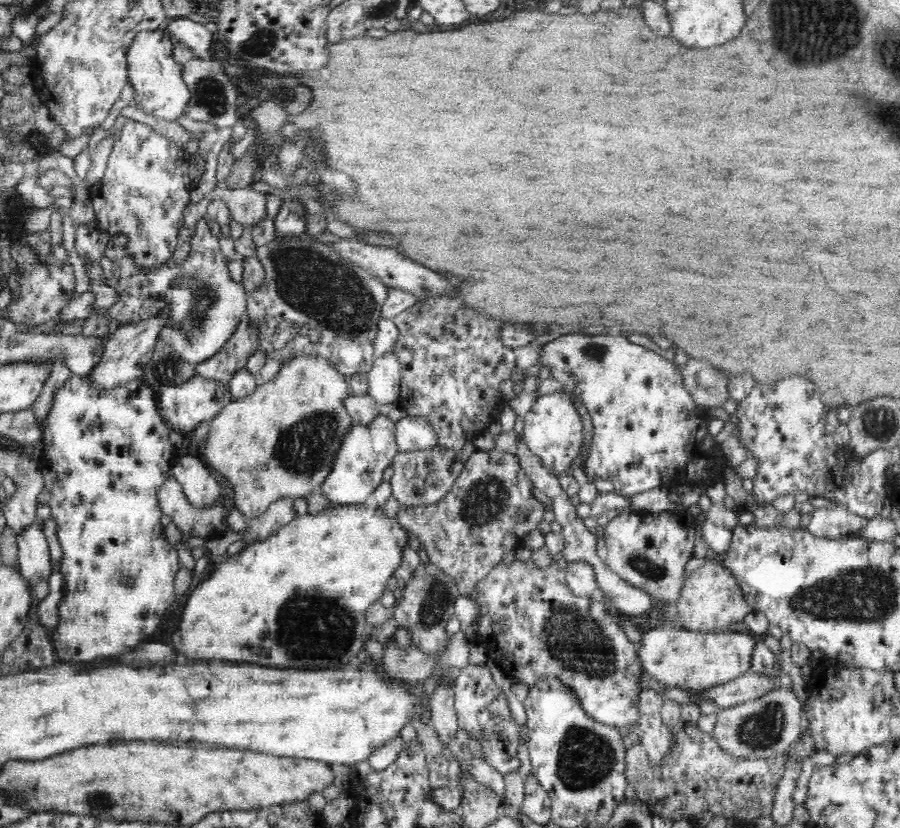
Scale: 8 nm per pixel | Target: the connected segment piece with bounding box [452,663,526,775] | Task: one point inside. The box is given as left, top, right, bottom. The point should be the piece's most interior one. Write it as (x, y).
(481, 709)

